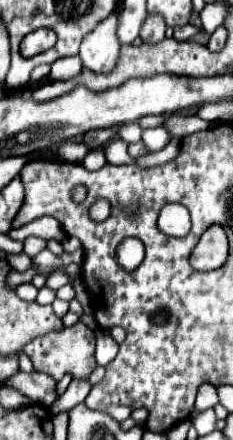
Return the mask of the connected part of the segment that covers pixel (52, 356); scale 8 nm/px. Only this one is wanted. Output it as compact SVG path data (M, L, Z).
M78 321L72 327L62 327L62 331L52 331L50 335L32 339L30 343L26 343L26 347L22 347L22 351L26 355L30 355L36 371L48 373L56 381L62 379L66 373L72 373L74 379L88 379L96 367L94 343L96 343L94 331L90 327L86 327L82 321Z

